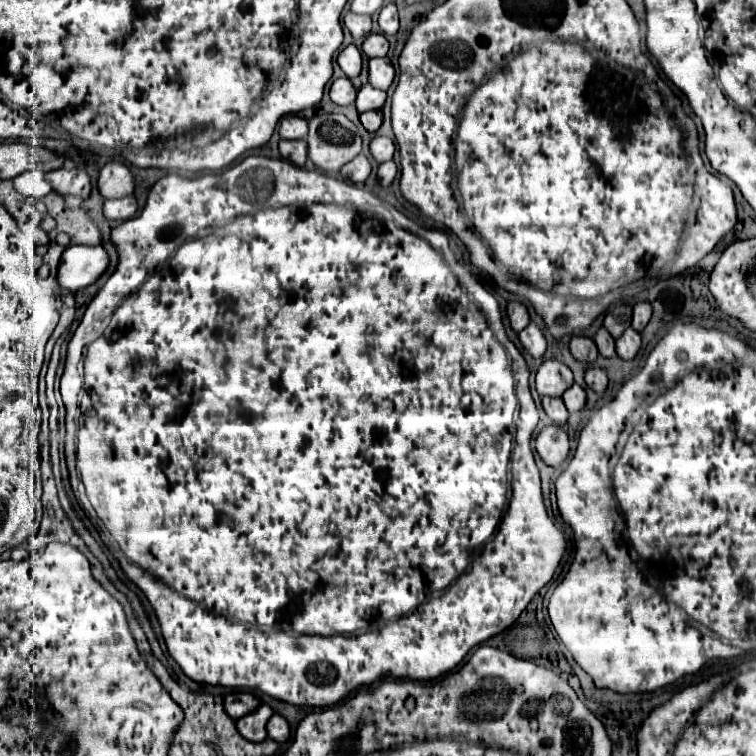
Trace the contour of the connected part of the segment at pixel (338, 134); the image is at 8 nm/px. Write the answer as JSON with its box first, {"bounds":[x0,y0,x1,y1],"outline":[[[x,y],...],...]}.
{"bounds":[308,113,362,175],"outline":[[[322,113],[322,115],[314,115],[310,119],[310,133],[308,133],[308,157],[312,159],[312,163],[330,175],[338,175],[340,169],[352,161],[362,149],[362,139],[358,133],[358,127],[342,113]]]}

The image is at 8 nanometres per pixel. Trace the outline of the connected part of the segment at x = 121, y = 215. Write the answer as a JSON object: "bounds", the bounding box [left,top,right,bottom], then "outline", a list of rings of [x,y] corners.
{"bounds":[104,195,138,221],"outline":[[[126,195],[120,199],[106,199],[104,203],[104,215],[110,221],[126,221],[132,219],[138,211],[138,201],[134,195]]]}

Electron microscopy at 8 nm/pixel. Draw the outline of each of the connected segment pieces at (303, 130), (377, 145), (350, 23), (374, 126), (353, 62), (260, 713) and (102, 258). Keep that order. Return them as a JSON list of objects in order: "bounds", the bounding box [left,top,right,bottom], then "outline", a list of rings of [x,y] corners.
[{"bounds":[280,115,308,139],"outline":[[[286,115],[280,121],[280,137],[282,139],[304,139],[308,133],[308,121],[304,117]]]},{"bounds":[370,137,396,163],"outline":[[[374,137],[372,143],[370,143],[370,151],[372,151],[372,157],[378,161],[378,163],[384,163],[384,161],[390,161],[394,157],[394,151],[396,151],[396,145],[392,139],[388,137]]]},{"bounds":[344,11,372,39],"outline":[[[348,11],[344,15],[344,25],[348,27],[348,31],[352,33],[354,39],[362,39],[370,33],[370,27],[372,27],[372,19],[368,15],[356,15],[352,11]]]},{"bounds":[360,111,382,131],"outline":[[[366,111],[366,113],[360,113],[360,121],[364,125],[366,131],[378,131],[380,125],[382,125],[382,111]]]},{"bounds":[338,45,362,79],"outline":[[[348,45],[340,51],[338,55],[338,65],[342,67],[342,71],[346,73],[348,79],[354,79],[360,75],[360,67],[362,67],[362,59],[360,59],[360,51],[356,49],[356,45]]]},{"bounds":[236,703,274,743],"outline":[[[262,703],[262,705],[258,707],[258,711],[254,711],[254,713],[250,713],[250,715],[244,715],[242,719],[236,719],[236,727],[238,727],[240,735],[242,735],[244,739],[248,739],[248,741],[254,741],[254,743],[264,741],[264,739],[268,737],[268,733],[266,733],[266,723],[268,723],[268,719],[270,719],[272,713],[274,713],[274,711],[272,711],[266,703]]]},{"bounds":[58,245,110,291],"outline":[[[72,245],[62,253],[58,283],[70,291],[78,291],[94,283],[108,265],[110,257],[102,245]]]}]

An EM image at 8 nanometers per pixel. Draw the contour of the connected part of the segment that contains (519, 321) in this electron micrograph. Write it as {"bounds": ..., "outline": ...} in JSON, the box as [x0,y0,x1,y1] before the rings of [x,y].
{"bounds":[506,301,530,331],"outline":[[[510,301],[506,311],[508,311],[508,319],[510,319],[510,325],[514,331],[522,331],[530,323],[530,315],[528,315],[528,309],[524,303]]]}

